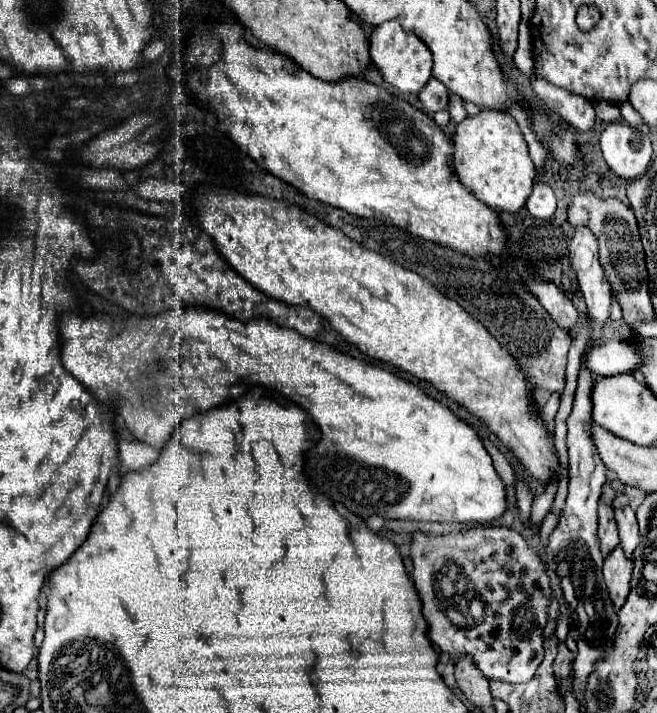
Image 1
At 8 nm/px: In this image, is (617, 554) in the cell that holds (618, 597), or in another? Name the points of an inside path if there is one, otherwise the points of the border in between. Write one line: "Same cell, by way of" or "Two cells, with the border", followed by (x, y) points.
Same cell, by way of (615, 597)

